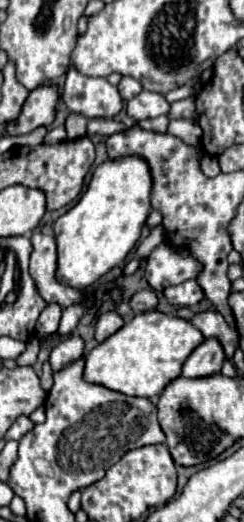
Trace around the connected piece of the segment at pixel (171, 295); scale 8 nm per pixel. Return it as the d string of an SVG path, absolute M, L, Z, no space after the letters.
M185 280L177 286L165 288L165 298L175 306L195 306L203 300L203 290L197 280Z

